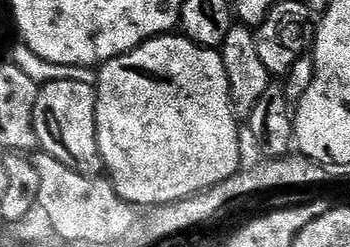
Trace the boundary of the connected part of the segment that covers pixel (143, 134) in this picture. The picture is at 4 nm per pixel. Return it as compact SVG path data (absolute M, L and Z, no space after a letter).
M163 35L153 37L151 41L145 41L137 45L132 51L120 55L116 59L107 61L97 70L98 84L96 86L96 135L100 143L100 155L108 179L114 185L114 189L128 204L141 207L157 207L171 205L174 201L183 201L185 197L192 197L196 193L202 193L206 189L214 188L216 183L228 179L239 170L240 161L240 126L239 118L234 116L234 107L230 104L230 84L228 83L228 71L224 71L224 59L218 49L206 49L203 45L197 45L185 35Z

